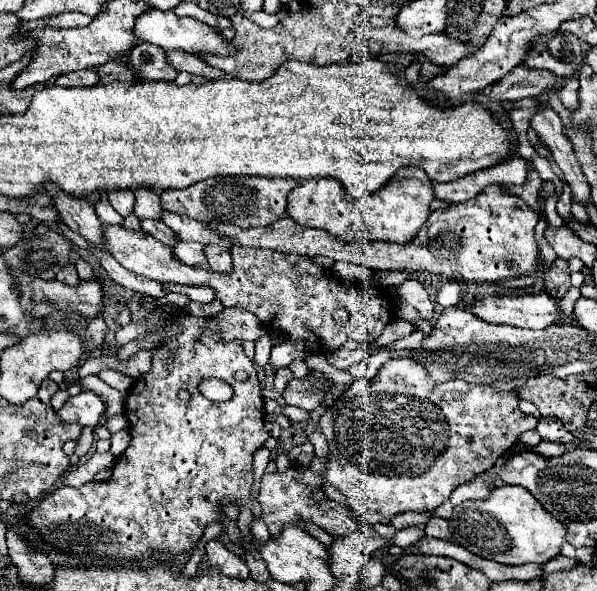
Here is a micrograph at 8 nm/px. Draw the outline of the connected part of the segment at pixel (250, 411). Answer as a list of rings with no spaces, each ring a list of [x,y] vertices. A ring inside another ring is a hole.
[[[175,313],[161,321],[163,325],[153,327],[147,335],[157,335],[165,325],[179,325],[179,333],[161,339],[153,349],[151,371],[141,377],[143,383],[133,383],[125,399],[125,417],[129,421],[131,443],[121,457],[117,457],[113,475],[105,483],[87,483],[79,489],[62,486],[47,495],[33,511],[25,513],[25,523],[31,533],[23,533],[25,541],[37,549],[45,549],[45,555],[53,557],[55,567],[131,567],[137,563],[141,569],[153,567],[153,563],[177,555],[185,555],[193,545],[203,537],[205,527],[221,521],[225,523],[223,539],[231,541],[235,547],[243,549],[253,543],[253,535],[243,539],[243,531],[237,525],[237,519],[229,519],[223,509],[223,499],[229,499],[231,505],[239,509],[245,507],[253,513],[253,519],[261,517],[261,503],[251,497],[253,487],[253,467],[251,455],[263,445],[267,431],[263,427],[263,397],[261,385],[255,375],[251,359],[243,351],[241,341],[223,341],[217,339],[209,329],[207,317],[193,317],[185,313]],[[237,373],[247,373],[247,379],[239,381]],[[203,379],[223,379],[233,387],[233,397],[225,403],[209,401],[197,389]],[[187,389],[191,399],[185,403],[179,399],[179,391]]]

